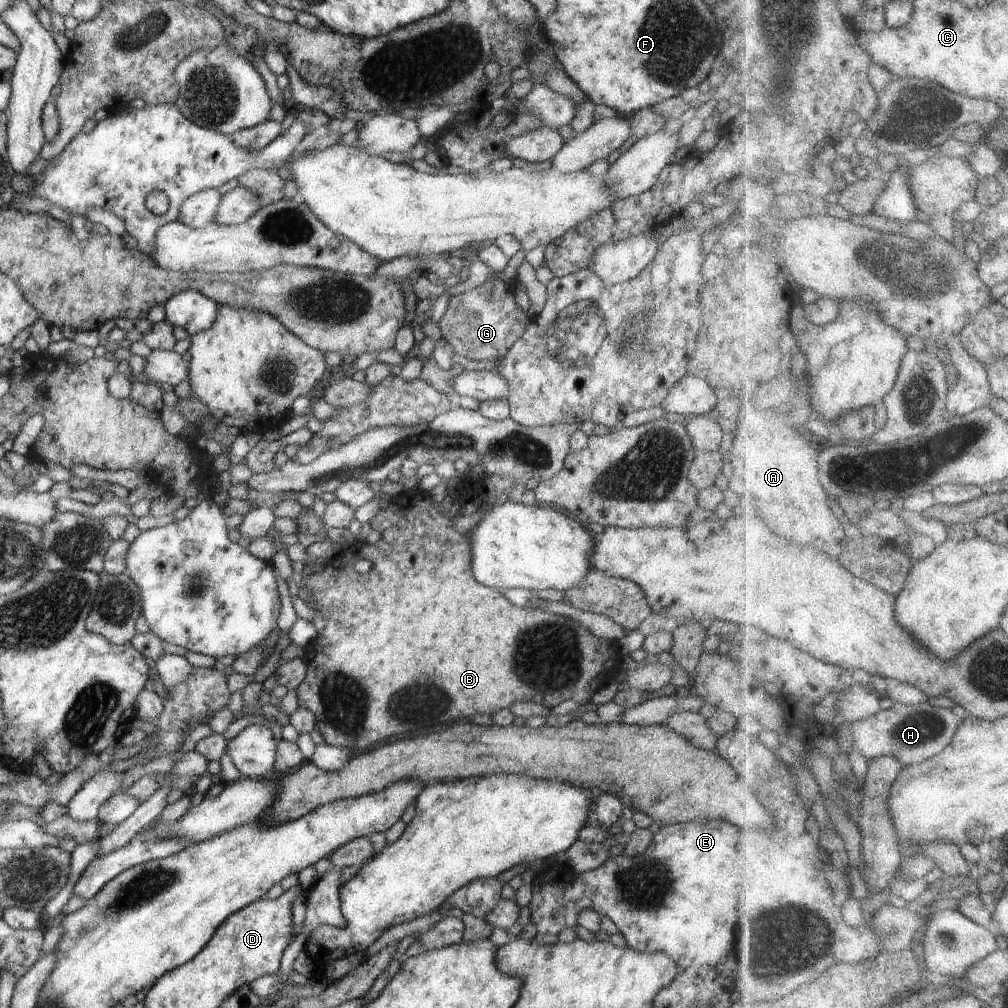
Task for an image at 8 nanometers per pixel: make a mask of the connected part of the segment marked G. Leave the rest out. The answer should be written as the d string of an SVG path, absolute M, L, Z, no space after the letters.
M502 279L488 280L470 292L451 296L444 316L438 322L442 339L452 346L453 352L473 361L503 358L522 337L530 317L516 305L514 292Z

